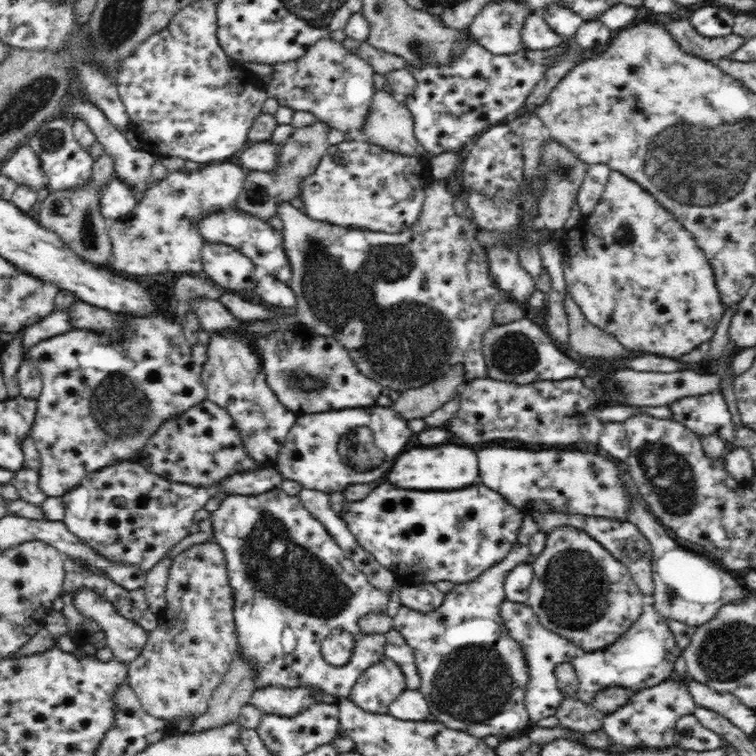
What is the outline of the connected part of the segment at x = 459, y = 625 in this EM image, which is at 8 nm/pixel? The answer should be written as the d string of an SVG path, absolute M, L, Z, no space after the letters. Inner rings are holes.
M526 513L517 540L504 560L492 565L477 576L476 580L455 585L445 594L442 604L433 611L420 613L402 606L393 618L393 628L412 647L416 670L420 675L419 691L427 700L430 720L440 722L452 730L463 730L479 740L494 735L499 742L502 742L524 734L530 721L524 704L524 688L528 684L528 665L520 645L512 637L508 637L508 629L502 623L498 606L506 599L503 586L508 572L533 558L528 544L531 536L538 532L539 526Z

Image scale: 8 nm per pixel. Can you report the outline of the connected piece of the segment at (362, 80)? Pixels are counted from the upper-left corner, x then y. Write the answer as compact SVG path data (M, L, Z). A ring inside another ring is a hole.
M322 39L298 60L270 65L272 65L272 74L260 77L260 89L266 91L266 98L274 98L278 101L278 106L292 108L294 112L300 110L311 112L317 120L332 129L336 128L344 132L346 141L366 141L366 135L362 135L364 116L367 116L375 95L374 74L377 73L366 61L356 56L354 52L349 52L340 42Z

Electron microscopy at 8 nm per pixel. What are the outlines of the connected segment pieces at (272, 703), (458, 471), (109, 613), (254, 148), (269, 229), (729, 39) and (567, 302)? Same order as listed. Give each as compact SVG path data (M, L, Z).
M300 686L260 688L253 692L249 702L263 713L287 717L299 714L312 704L317 704L308 688Z
M454 444L436 446L436 448L412 448L398 456L396 464L388 474L388 482L398 488L464 488L464 484L476 482L476 454L468 448L460 448Z
M80 588L80 592L76 592L75 606L104 630L107 647L120 662L128 665L140 654L147 641L147 631L116 612L112 603L104 601L92 589Z
M271 141L248 144L248 150L242 152L239 164L249 171L275 171L279 165L280 148Z
M216 208L208 215L200 216L195 224L196 231L204 237L204 241L212 241L224 245L234 246L244 256L248 257L262 273L272 275L273 278L287 283L292 279L293 269L284 251L282 230L276 230L268 221L260 220L257 216L238 208Z
M672 18L668 19L666 23L668 32L674 37L684 53L696 55L715 65L720 59L727 58L729 54L736 52L747 41L745 37L738 36L733 32L725 37L702 36L688 19L673 20Z
M568 292L564 297L564 310L568 320L568 346L574 352L600 359L636 356L636 351L628 351L614 336L588 322Z

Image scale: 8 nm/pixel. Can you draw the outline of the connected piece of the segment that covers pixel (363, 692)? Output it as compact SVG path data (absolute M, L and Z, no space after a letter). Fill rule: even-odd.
M382 658L359 676L347 698L366 712L384 714L405 690L404 675L398 664Z

